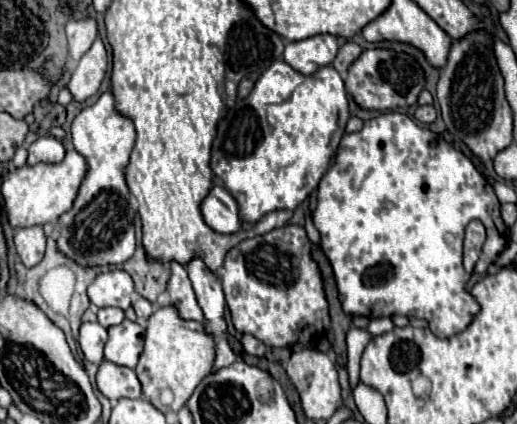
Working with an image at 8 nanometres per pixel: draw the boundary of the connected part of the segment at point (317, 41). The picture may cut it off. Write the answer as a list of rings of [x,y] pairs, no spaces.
[[[314,35],[302,41],[286,43],[284,61],[302,75],[312,75],[316,69],[330,65],[338,53],[334,35]]]

